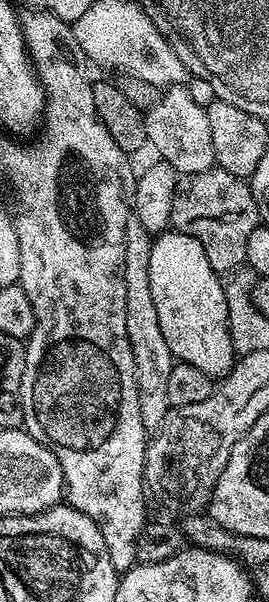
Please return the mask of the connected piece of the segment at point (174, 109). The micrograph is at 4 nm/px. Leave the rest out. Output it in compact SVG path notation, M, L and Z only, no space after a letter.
M173 86L162 95L159 103L144 113L146 141L157 151L156 155L166 160L178 174L202 172L215 164L215 146L211 146L211 122L207 122L205 108L195 104L185 86Z

